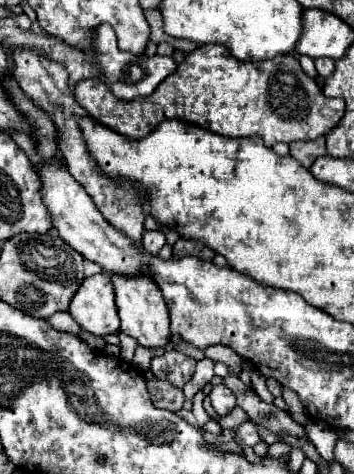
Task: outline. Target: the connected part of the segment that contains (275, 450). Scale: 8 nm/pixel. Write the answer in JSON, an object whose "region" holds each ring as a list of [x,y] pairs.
{"region":[[[284,441],[275,442],[268,446],[268,456],[274,458],[281,458],[289,454],[291,446],[286,444]]]}

